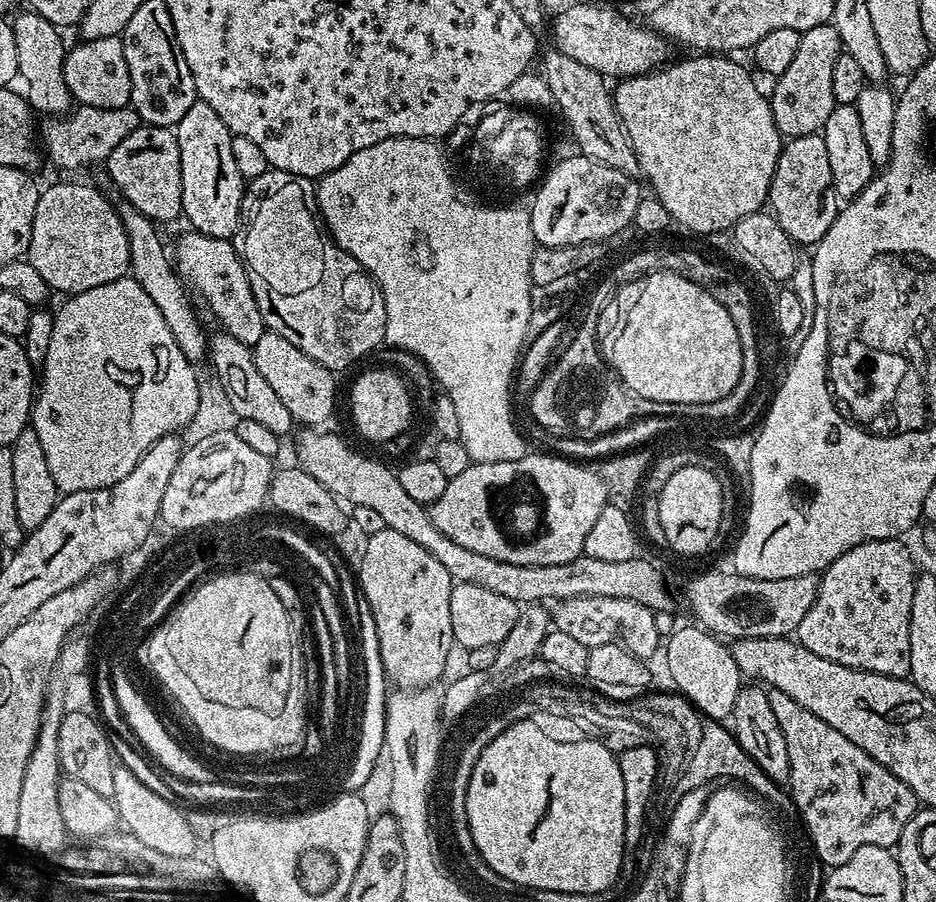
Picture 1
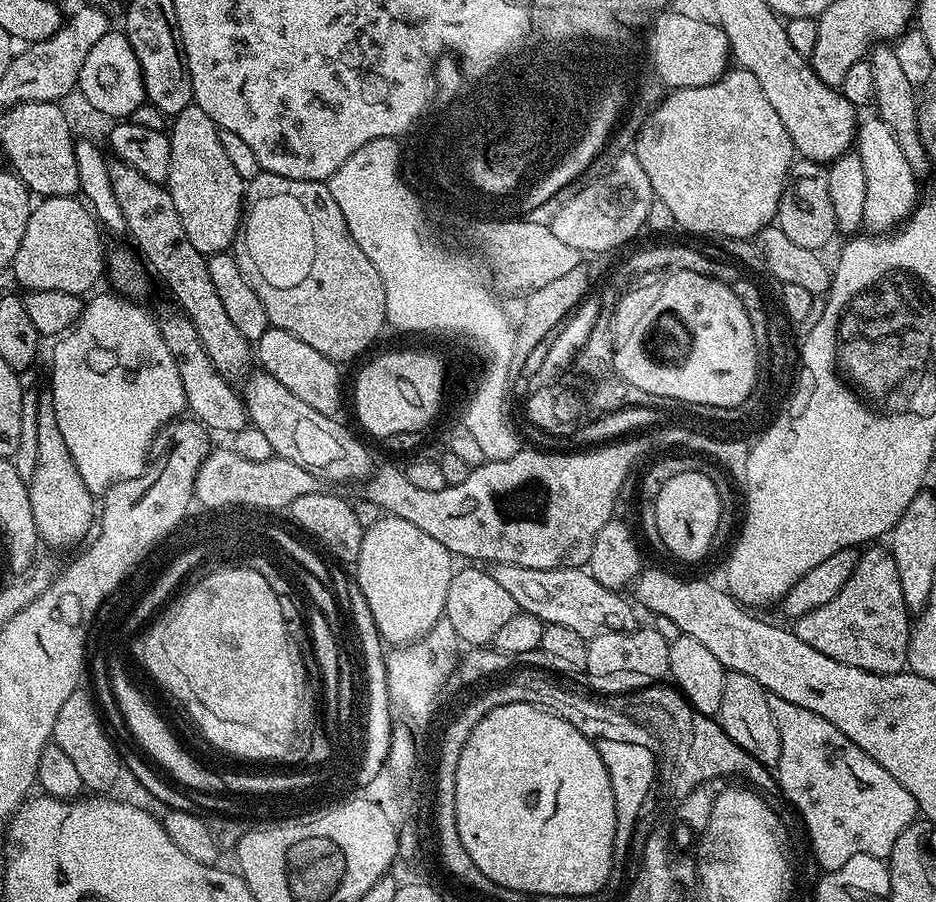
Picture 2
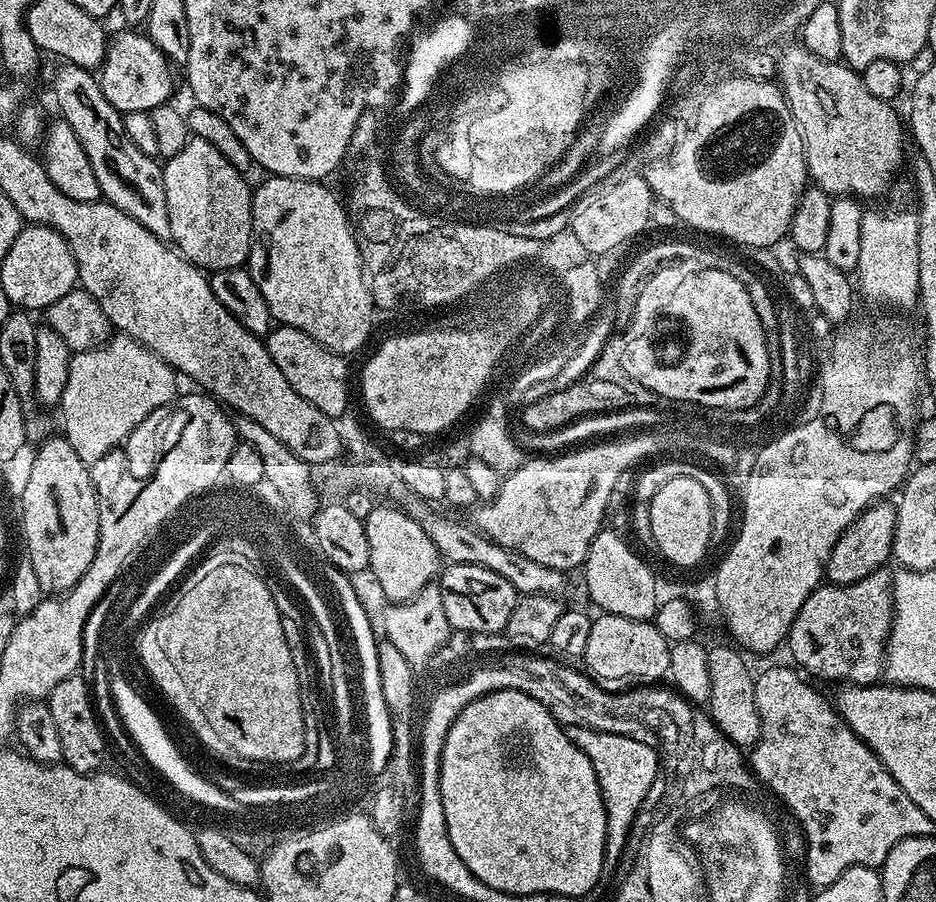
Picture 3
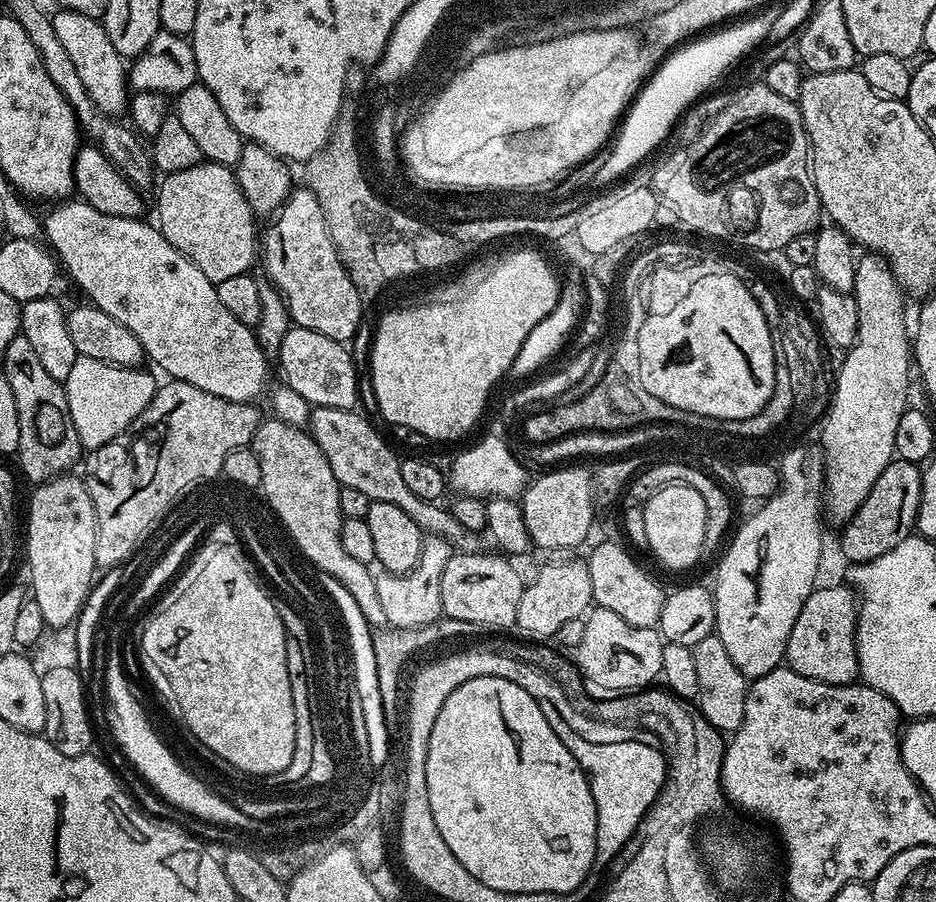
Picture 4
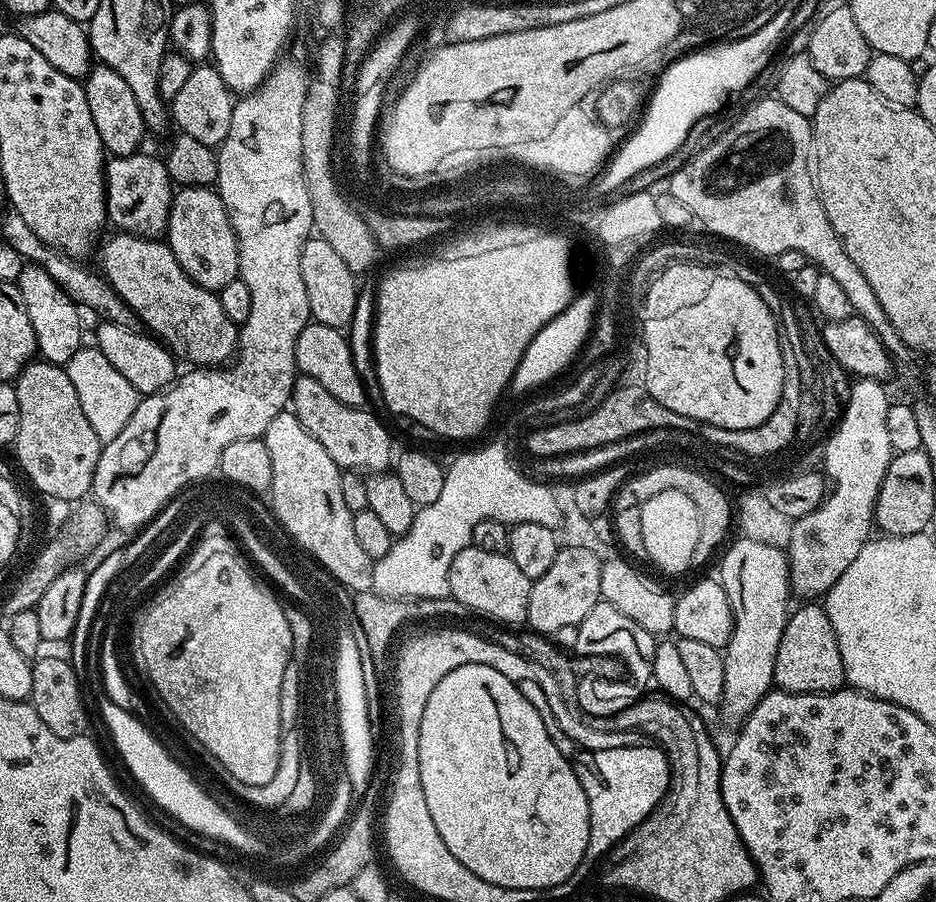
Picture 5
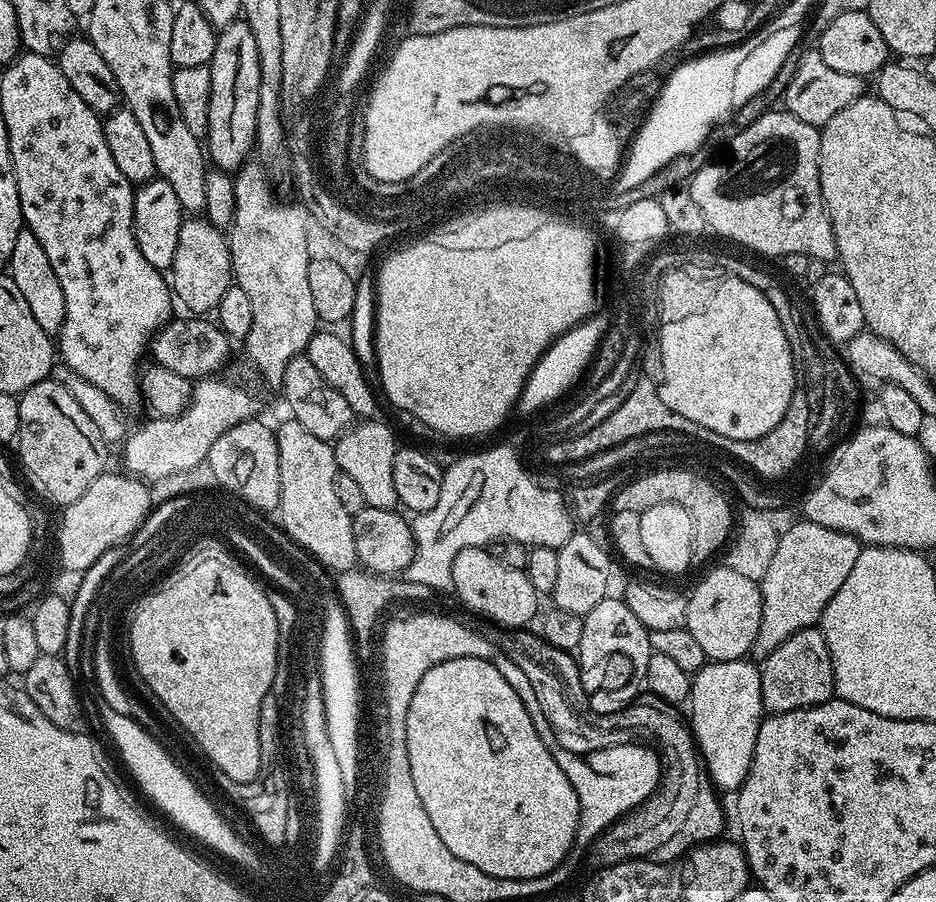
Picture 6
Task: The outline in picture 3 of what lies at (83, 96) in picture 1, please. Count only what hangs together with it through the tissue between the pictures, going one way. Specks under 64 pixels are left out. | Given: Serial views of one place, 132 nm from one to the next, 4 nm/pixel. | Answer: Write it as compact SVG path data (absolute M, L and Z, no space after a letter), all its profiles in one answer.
M124 30L108 41L104 63L98 69L98 79L106 102L121 114L125 112L147 112L169 103L172 97L173 65L167 56L154 46L154 42L140 30Z

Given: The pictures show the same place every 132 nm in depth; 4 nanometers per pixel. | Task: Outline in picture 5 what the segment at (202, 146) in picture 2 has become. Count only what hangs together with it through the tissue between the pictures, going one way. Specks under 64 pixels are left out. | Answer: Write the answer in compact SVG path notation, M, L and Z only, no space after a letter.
M215 187L180 188L173 195L166 242L174 258L178 258L178 266L182 266L198 286L219 293L226 282L234 282L240 275L236 232Z

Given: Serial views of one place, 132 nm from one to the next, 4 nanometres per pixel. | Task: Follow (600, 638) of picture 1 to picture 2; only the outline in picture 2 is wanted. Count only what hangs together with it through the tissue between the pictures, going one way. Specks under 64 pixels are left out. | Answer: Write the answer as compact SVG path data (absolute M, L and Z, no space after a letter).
M494 564L490 571L494 582L499 582L514 598L517 609L538 617L544 625L570 626L587 641L607 632L627 632L637 627L631 606L620 597L623 595L617 589L602 586L584 568L530 570L530 566Z

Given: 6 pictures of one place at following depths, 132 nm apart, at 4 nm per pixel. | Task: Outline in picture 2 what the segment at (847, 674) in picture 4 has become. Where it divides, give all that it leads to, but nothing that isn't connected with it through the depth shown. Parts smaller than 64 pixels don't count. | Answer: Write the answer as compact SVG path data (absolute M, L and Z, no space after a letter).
M868 546L859 553L850 582L826 606L795 617L794 631L806 646L814 646L814 650L826 654L826 658L834 658L834 662L885 676L908 668L908 640L912 629L894 558L887 547L876 547L880 546Z

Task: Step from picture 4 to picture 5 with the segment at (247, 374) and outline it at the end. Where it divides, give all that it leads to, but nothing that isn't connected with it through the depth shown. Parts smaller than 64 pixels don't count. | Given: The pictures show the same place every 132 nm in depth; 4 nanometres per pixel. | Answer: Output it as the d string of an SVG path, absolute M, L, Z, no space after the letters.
M122 231L112 235L116 236L110 237L108 241L105 239L99 245L101 268L99 271L108 285L120 295L122 302L126 302L130 310L136 312L139 323L161 344L167 346L173 356L181 361L189 360L189 365L202 368L227 365L236 351L238 326L230 322L230 318L226 318L226 310L222 310L219 295L191 280L186 270L178 266L178 258L174 258L170 246L163 239L147 240Z

